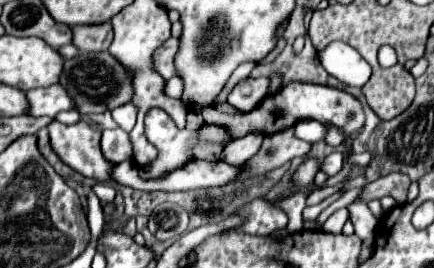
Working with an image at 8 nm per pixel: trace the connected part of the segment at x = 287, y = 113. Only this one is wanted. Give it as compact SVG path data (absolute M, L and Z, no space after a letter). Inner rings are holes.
M300 82L286 84L278 94L264 98L254 110L250 110L248 114L242 114L242 116L228 116L228 114L218 112L212 106L206 106L206 122L226 124L226 126L232 128L234 136L246 136L250 132L274 134L278 130L290 128L298 120L318 120L324 126L328 126L326 142L328 142L328 146L336 148L344 142L344 134L352 134L352 132L358 132L362 128L364 112L362 112L360 102L354 96L350 96L348 92L342 92L342 90L336 90L336 88L330 88L330 86L300 84ZM338 128L344 128L344 134L338 132Z

